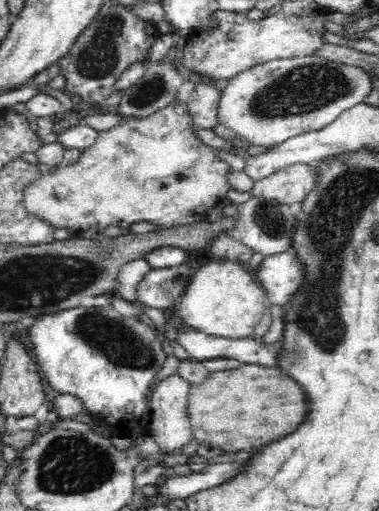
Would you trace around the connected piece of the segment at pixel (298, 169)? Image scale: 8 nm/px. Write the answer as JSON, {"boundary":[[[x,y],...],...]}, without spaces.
{"boundary":[[[297,163],[254,183],[250,190],[256,198],[277,200],[280,204],[296,207],[316,186],[312,164]]]}

